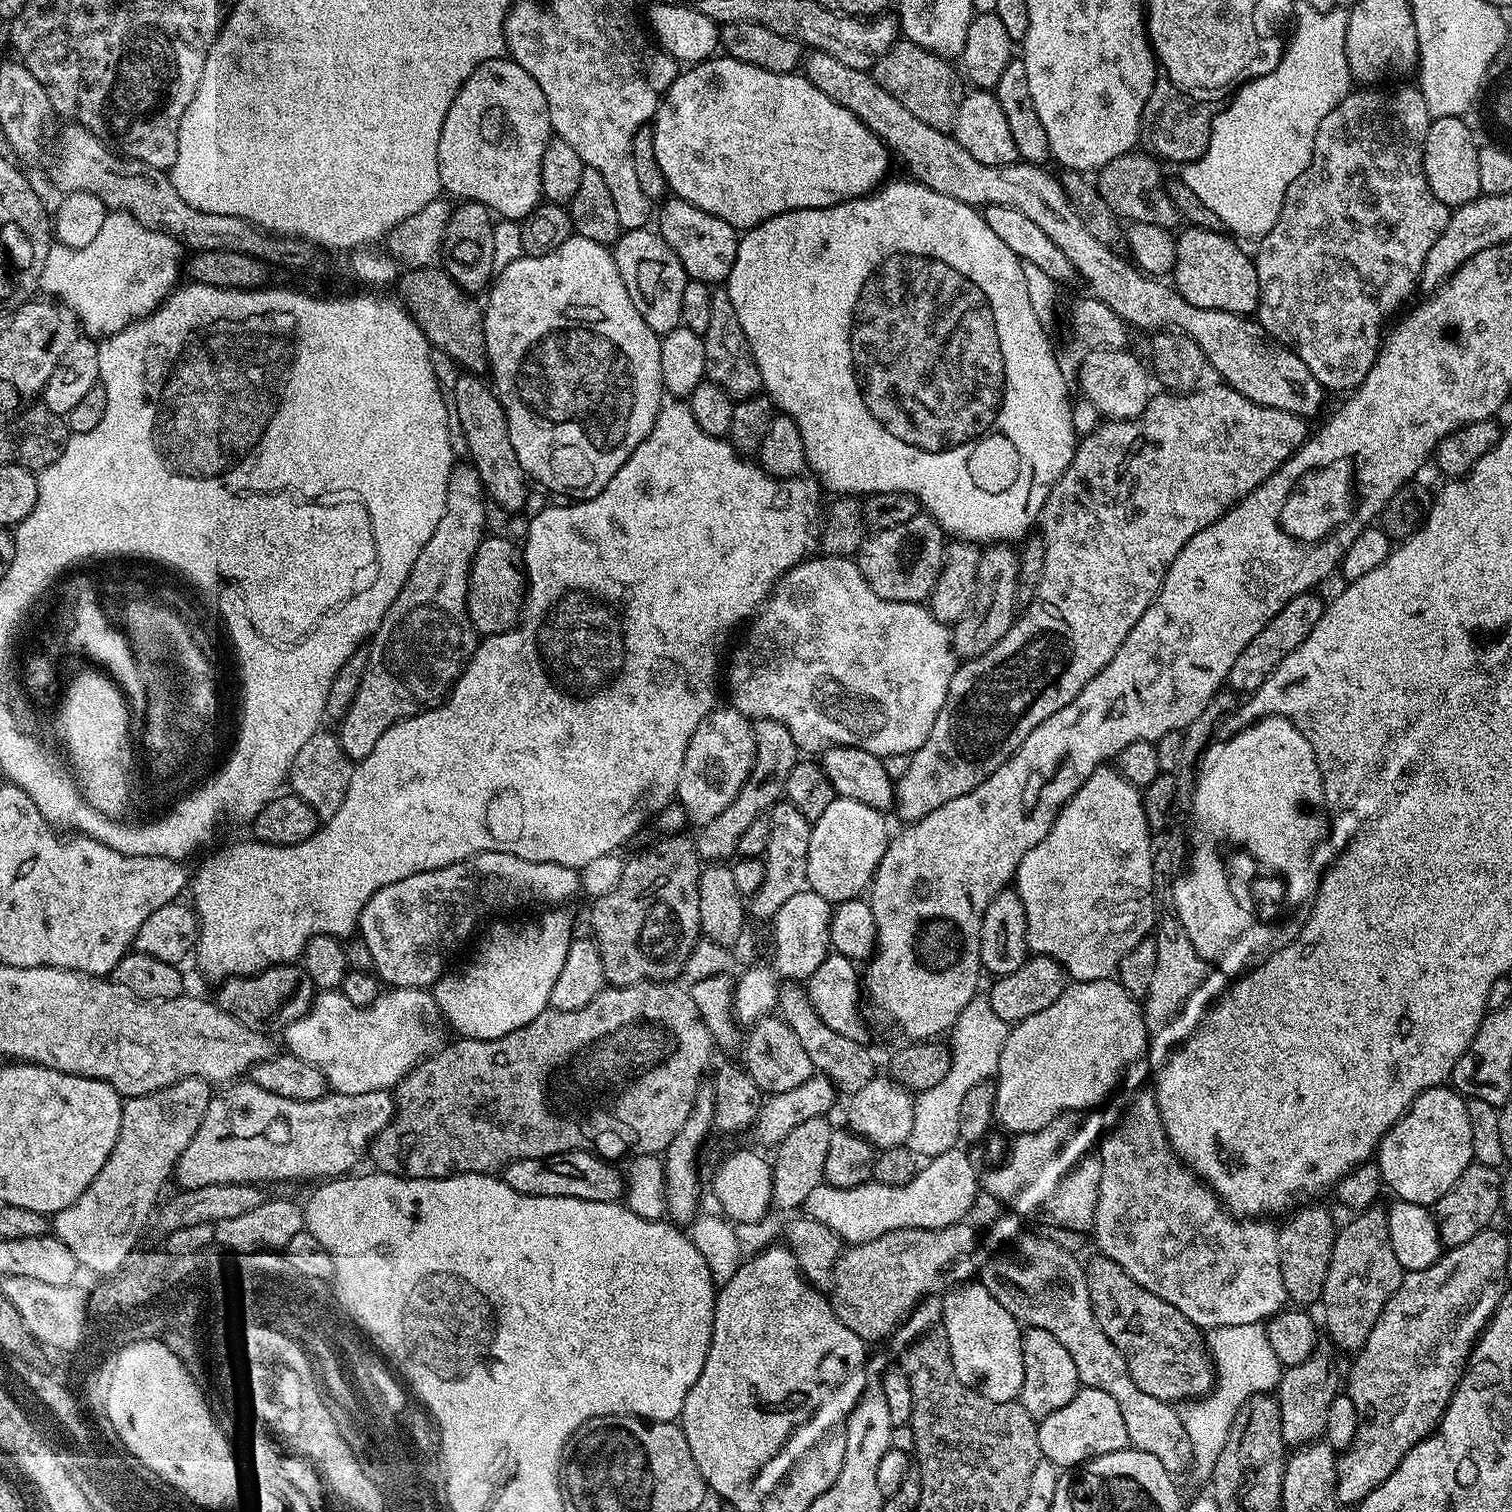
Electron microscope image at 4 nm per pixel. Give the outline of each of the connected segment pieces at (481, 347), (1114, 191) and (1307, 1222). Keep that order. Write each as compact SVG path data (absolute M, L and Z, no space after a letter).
M429 266L427 268L412 268L404 277L401 275L400 296L408 312L418 322L420 328L424 331L424 337L437 353L445 352L452 360L457 360L461 364L461 369L467 370L472 374L484 374L489 371L488 351L484 341L484 314L481 301L473 298L463 288L457 286L453 280L448 277L448 273L440 266Z
M1130 151L1124 156L1114 158L1114 162L1101 168L1094 183L1117 217L1124 219L1125 216L1128 222L1153 224L1172 230L1175 229L1176 223L1181 223L1182 219L1166 187L1166 181L1160 177L1160 168L1155 162L1157 163L1147 151Z
M1316 1202L1305 1203L1308 1204L1305 1208L1297 1207L1291 1213L1293 1216L1284 1225L1279 1225L1276 1234L1282 1282L1288 1291L1288 1300L1300 1306L1312 1306L1308 1304L1315 1300L1317 1303L1321 1299L1323 1282L1326 1281L1327 1266L1338 1231L1338 1224L1332 1221L1331 1214L1322 1205L1312 1203Z

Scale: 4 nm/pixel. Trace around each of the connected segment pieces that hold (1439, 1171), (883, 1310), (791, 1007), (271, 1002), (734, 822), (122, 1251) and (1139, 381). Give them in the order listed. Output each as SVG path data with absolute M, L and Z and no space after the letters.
M1451 1086L1427 1088L1380 1140L1380 1147L1374 1153L1374 1163L1380 1168L1381 1181L1386 1185L1387 1191L1389 1188L1393 1192L1391 1195L1395 1199L1435 1206L1442 1194L1446 1194L1446 1190L1450 1190L1450 1186L1454 1186L1454 1182L1462 1178L1462 1170L1473 1163L1470 1118L1465 1097Z
M961 1222L942 1229L904 1228L841 1251L830 1273L832 1313L865 1342L887 1341L926 1296L943 1293L973 1275L976 1232Z
M788 982L779 989L778 1012L794 1030L794 1034L798 1034L798 1042L802 1042L802 1050L810 1054L813 1069L819 1075L827 1076L841 1093L851 1094L862 1090L862 1086L866 1086L866 1082L870 1082L870 1078L877 1075L878 1068L872 1061L871 1054L867 1052L869 1049L826 1026L826 1022L818 1018L808 1001L807 991L799 983Z
M295 963L278 964L254 976L234 976L221 984L224 985L214 995L221 1010L265 1034L279 1033L294 1021L301 1020L312 1009L318 995L316 983L308 971Z
M757 719L756 729L756 764L742 790L713 820L707 821L704 828L694 836L694 852L704 862L728 862L738 853L742 834L746 833L755 820L781 803L788 787L788 779L798 762L798 749L790 730L777 720Z
M198 1077L186 1078L177 1084L171 1084L169 1088L163 1088L157 1092L151 1092L145 1096L129 1096L124 1100L124 1109L122 1110L122 1126L120 1127L120 1137L118 1142L114 1142L114 1150L110 1150L110 1158L102 1166L102 1170L98 1170L98 1174L94 1174L94 1182L90 1182L90 1186L86 1186L86 1190L82 1190L82 1194L78 1194L78 1198L74 1202L70 1202L70 1206L66 1206L66 1210L55 1213L51 1217L51 1231L57 1236L63 1244L65 1244L70 1252L74 1254L77 1265L81 1269L89 1268L92 1272L97 1272L98 1277L108 1278L113 1274L119 1273L121 1269L128 1264L131 1252L135 1250L136 1243L140 1240L140 1231L144 1228L144 1223L152 1216L152 1207L156 1204L156 1199L160 1196L160 1191L164 1188L167 1180L171 1181L174 1176L174 1169L178 1158L182 1158L182 1152L190 1146L192 1139L198 1134L198 1126L202 1126L202 1118L206 1114L206 1110L210 1106L214 1095L214 1088L207 1080L199 1080Z
M1098 348L1095 350L1088 350L1085 351L1083 354L1084 361L1080 364L1080 388L1082 391L1083 399L1089 400L1090 402L1094 402L1094 406L1097 410L1100 411L1101 417L1104 418L1111 418L1113 420L1132 420L1135 416L1140 416L1142 414L1142 410L1146 407L1150 399L1150 391L1148 392L1148 376L1150 380L1150 372L1149 369L1146 367L1144 369L1144 364L1142 361L1139 360L1138 357L1135 356L1134 353L1128 352L1129 350L1125 350L1124 348Z

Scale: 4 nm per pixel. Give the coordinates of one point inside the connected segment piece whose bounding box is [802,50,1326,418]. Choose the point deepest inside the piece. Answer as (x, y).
(1237, 347)

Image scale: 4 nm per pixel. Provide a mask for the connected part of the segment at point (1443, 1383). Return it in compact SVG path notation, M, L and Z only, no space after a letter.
M1489 1226L1482 1229L1478 1234L1474 1234L1474 1238L1470 1238L1470 1242L1462 1242L1456 1248L1447 1249L1439 1258L1430 1266L1426 1266L1417 1272L1407 1273L1403 1277L1398 1290L1388 1299L1386 1306L1382 1310L1382 1314L1378 1318L1378 1322L1374 1322L1374 1328L1370 1330L1370 1336L1366 1338L1366 1342L1355 1353L1352 1369L1349 1370L1348 1376L1346 1372L1346 1394L1354 1402L1356 1408L1361 1409L1360 1425L1354 1434L1354 1440L1350 1442L1350 1446L1345 1452L1339 1453L1336 1458L1336 1498L1341 1505L1349 1504L1355 1506L1361 1500L1365 1500L1379 1484L1386 1482L1386 1478L1390 1478L1390 1474L1394 1474L1394 1470L1402 1462L1402 1458L1406 1458L1406 1454L1418 1442L1422 1442L1436 1431L1442 1414L1446 1410L1446 1406L1452 1397L1452 1391L1458 1386L1458 1382L1464 1373L1464 1367L1468 1365L1468 1355L1472 1352L1472 1347L1476 1345L1476 1340L1480 1333L1492 1320L1494 1310L1498 1306L1498 1302L1504 1297L1506 1291L1506 1283L1510 1280L1507 1272L1507 1244L1509 1237L1503 1236L1496 1229L1496 1226Z

